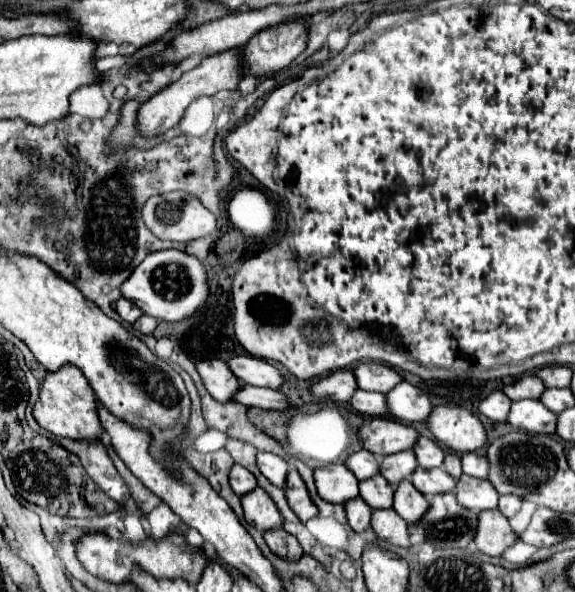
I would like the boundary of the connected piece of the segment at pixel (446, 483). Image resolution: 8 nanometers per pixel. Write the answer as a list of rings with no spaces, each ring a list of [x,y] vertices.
[[[416,467],[416,471],[410,475],[412,485],[424,495],[424,497],[432,497],[438,493],[446,493],[452,491],[452,487],[456,485],[456,481],[442,469],[424,469],[424,467]]]

